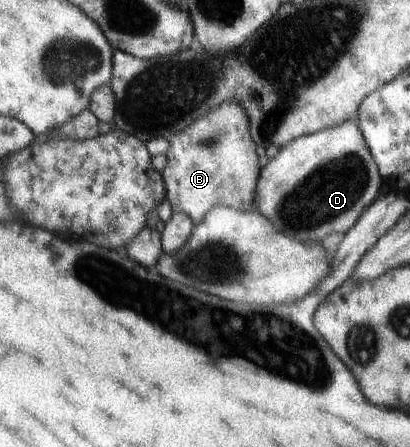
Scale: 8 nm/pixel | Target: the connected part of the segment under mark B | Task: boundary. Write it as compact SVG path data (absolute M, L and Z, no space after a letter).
M222 102L222 106L206 112L204 118L198 118L181 132L173 133L168 142L168 163L161 174L165 185L165 198L171 205L172 213L186 214L198 226L214 207L226 206L245 212L254 209L256 184L260 180L261 167L256 153L256 142L250 135L250 120L238 102Z

